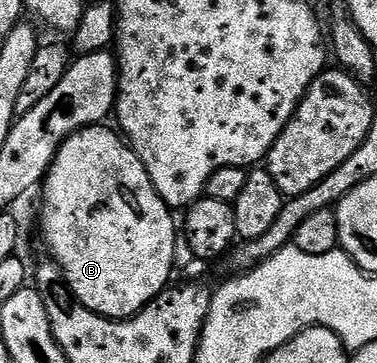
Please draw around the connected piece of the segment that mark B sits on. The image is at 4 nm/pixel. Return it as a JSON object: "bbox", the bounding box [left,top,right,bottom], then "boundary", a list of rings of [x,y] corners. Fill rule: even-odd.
{"bbox":[41,124,175,319],"boundary":[[[105,124],[89,125],[87,129],[76,131],[58,148],[58,154],[54,162],[50,164],[50,170],[46,173],[46,179],[41,186],[42,193],[42,237],[46,240],[46,245],[50,248],[53,260],[61,267],[66,274],[66,282],[72,292],[74,299],[80,302],[86,309],[93,313],[99,313],[101,317],[111,319],[129,319],[136,316],[149,301],[154,300],[163,289],[171,284],[170,272],[174,269],[174,217],[175,214],[160,199],[156,187],[152,187],[152,179],[148,179],[148,171],[144,163],[134,154],[129,144],[124,143],[113,128],[106,129]]]}

